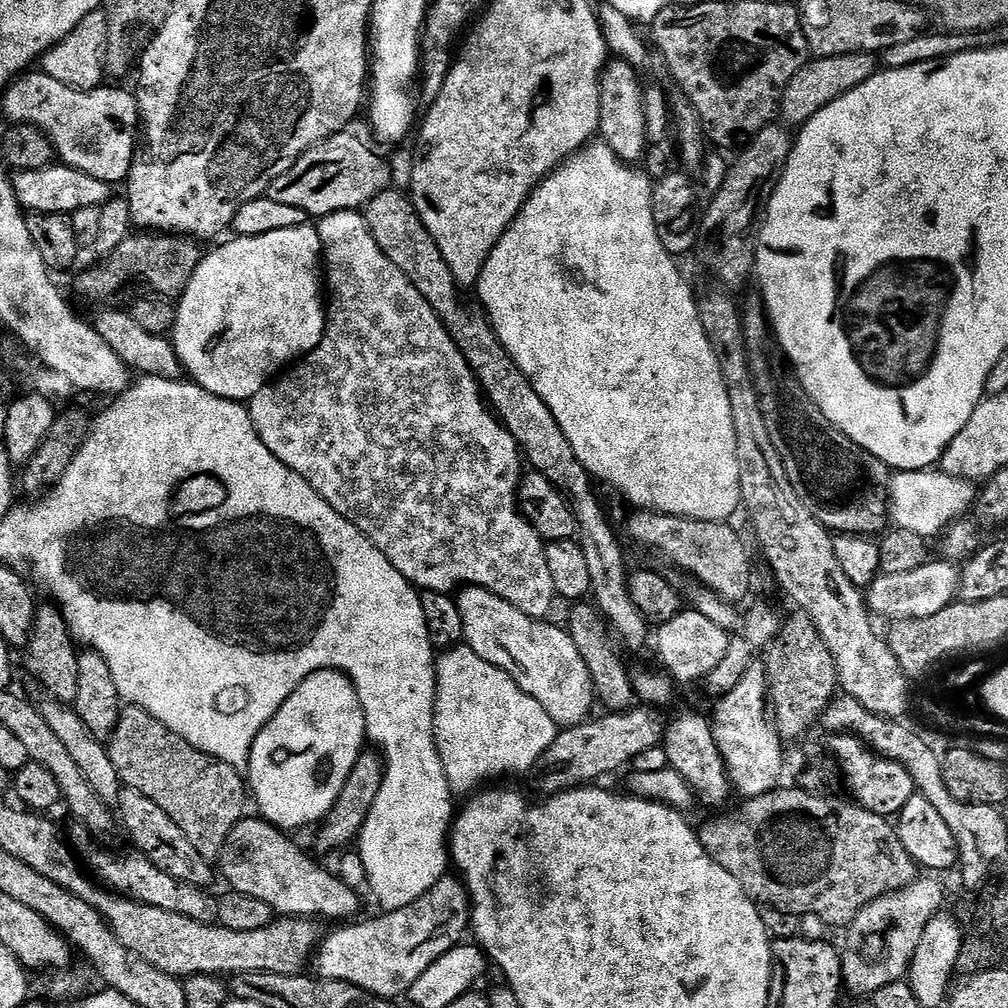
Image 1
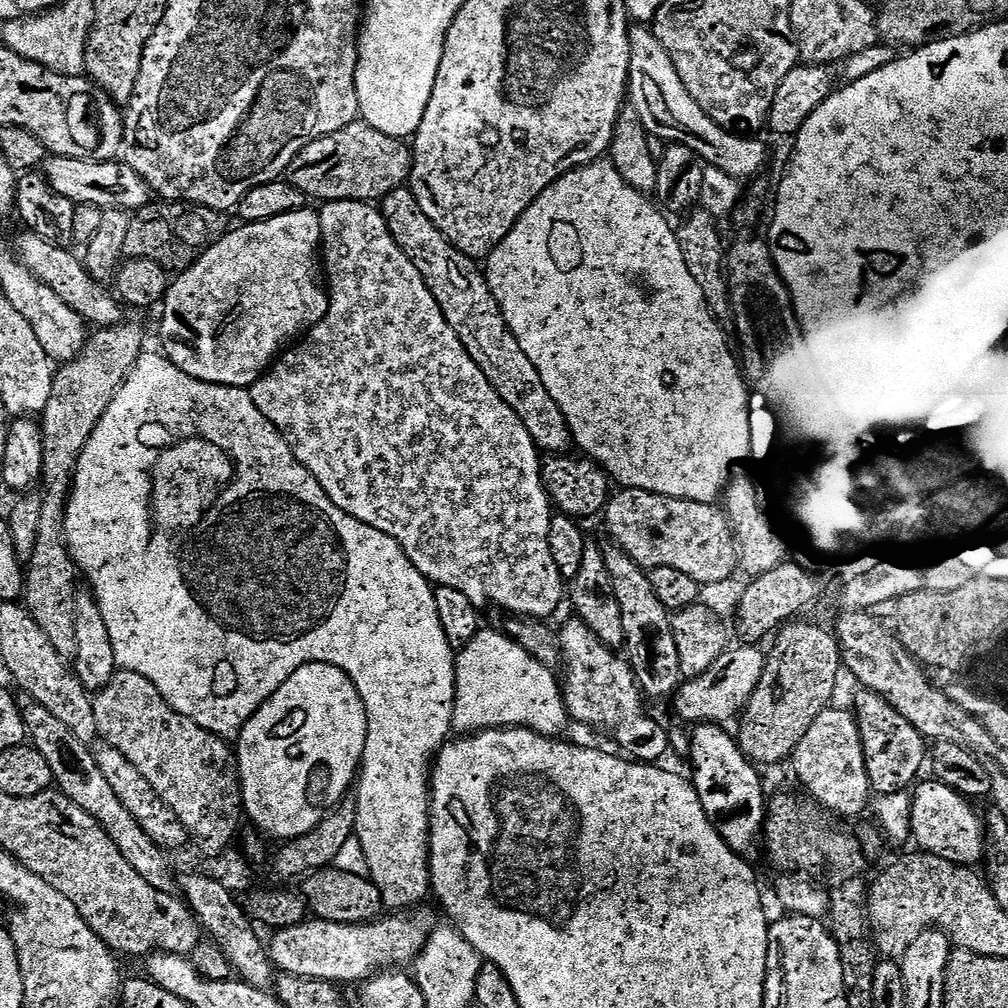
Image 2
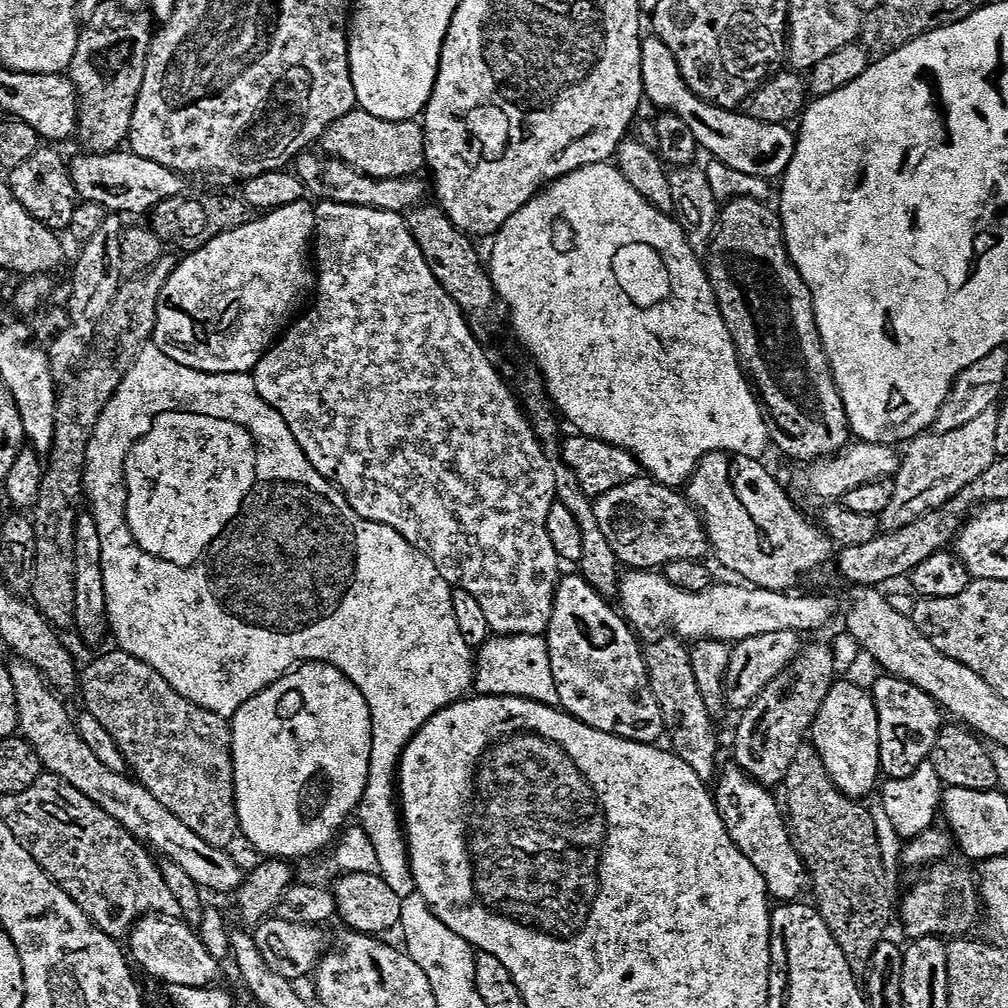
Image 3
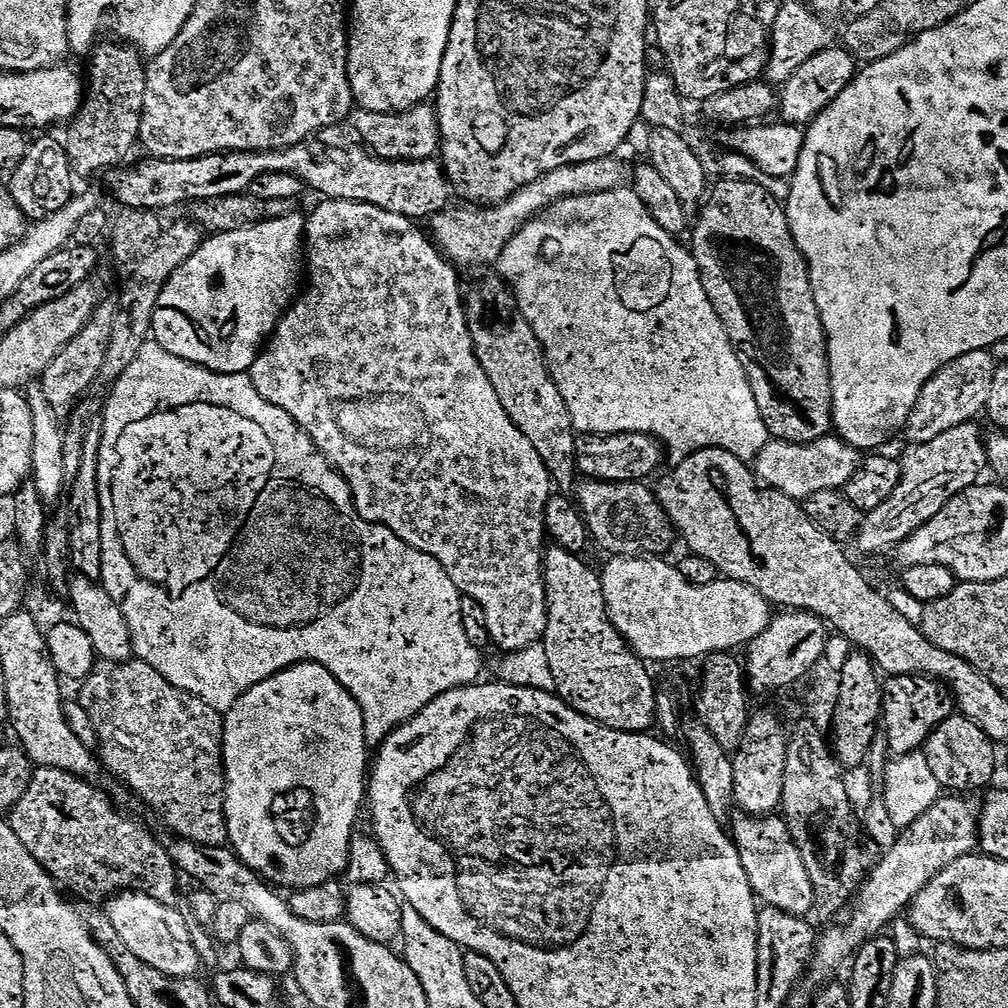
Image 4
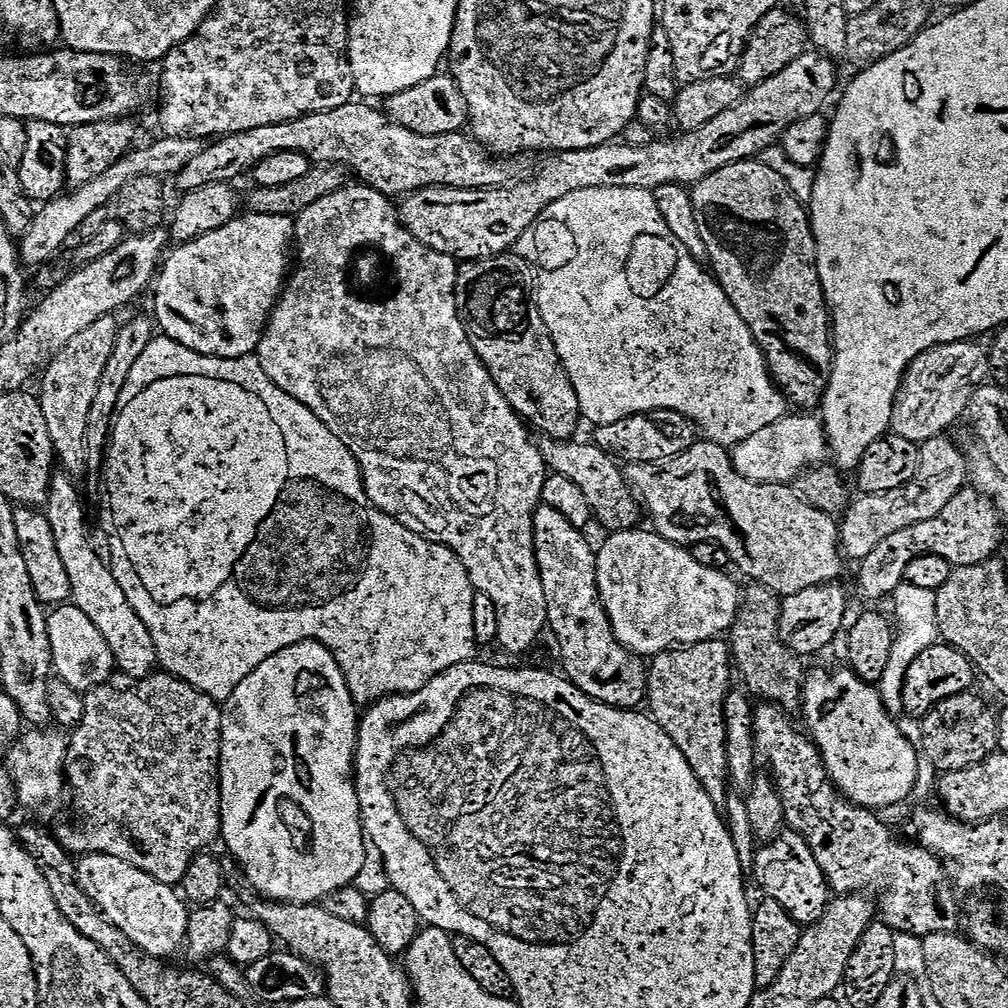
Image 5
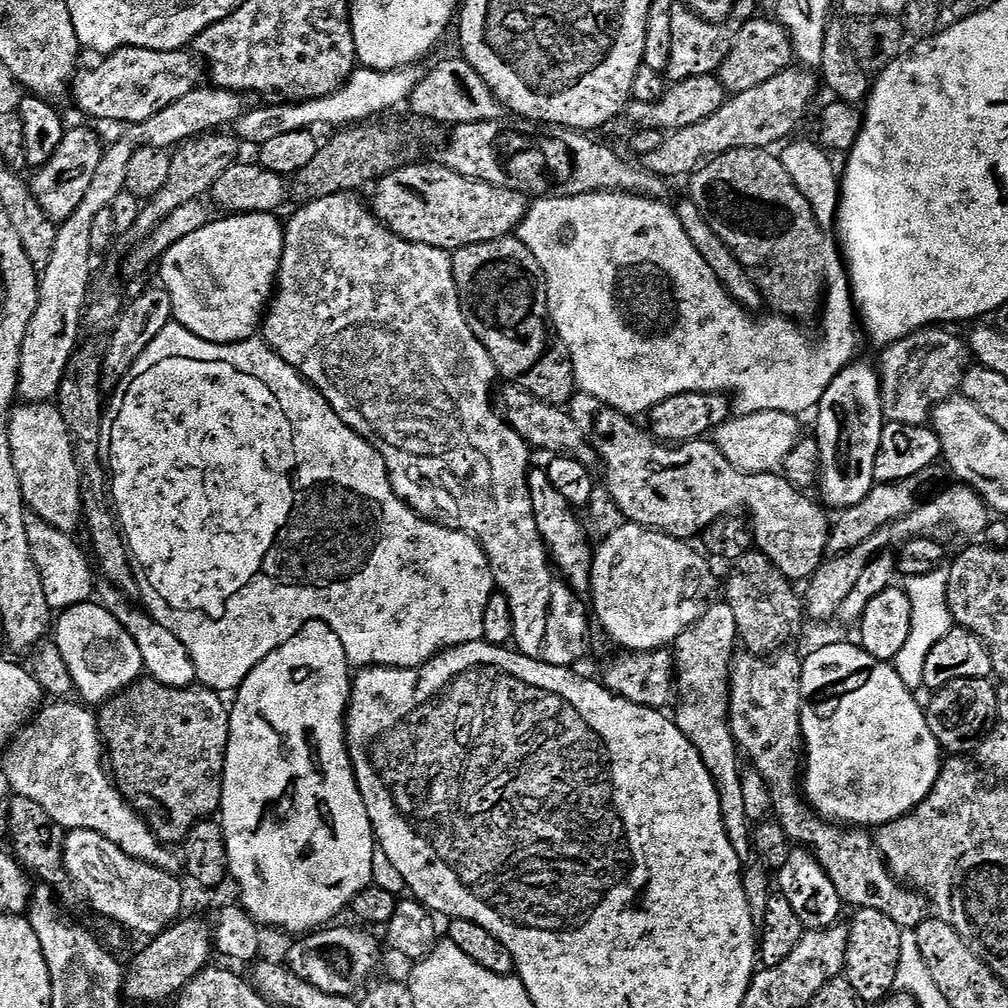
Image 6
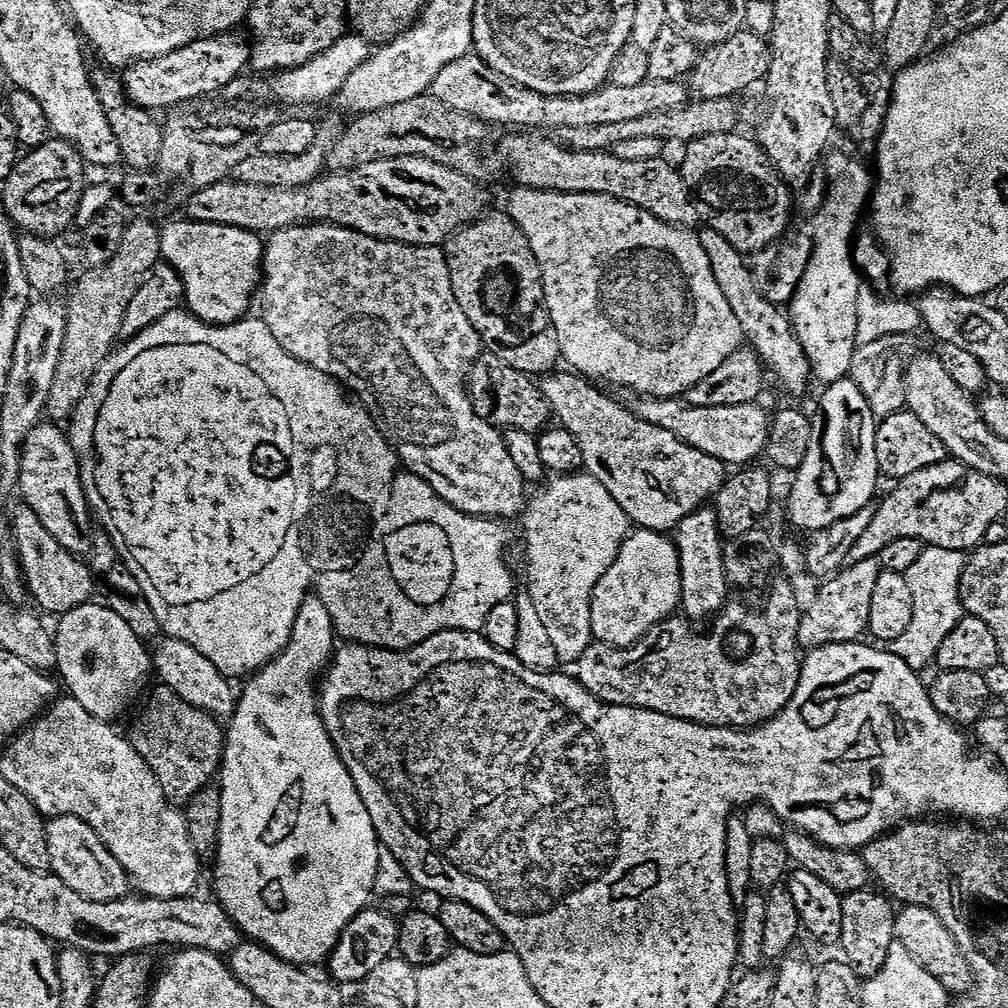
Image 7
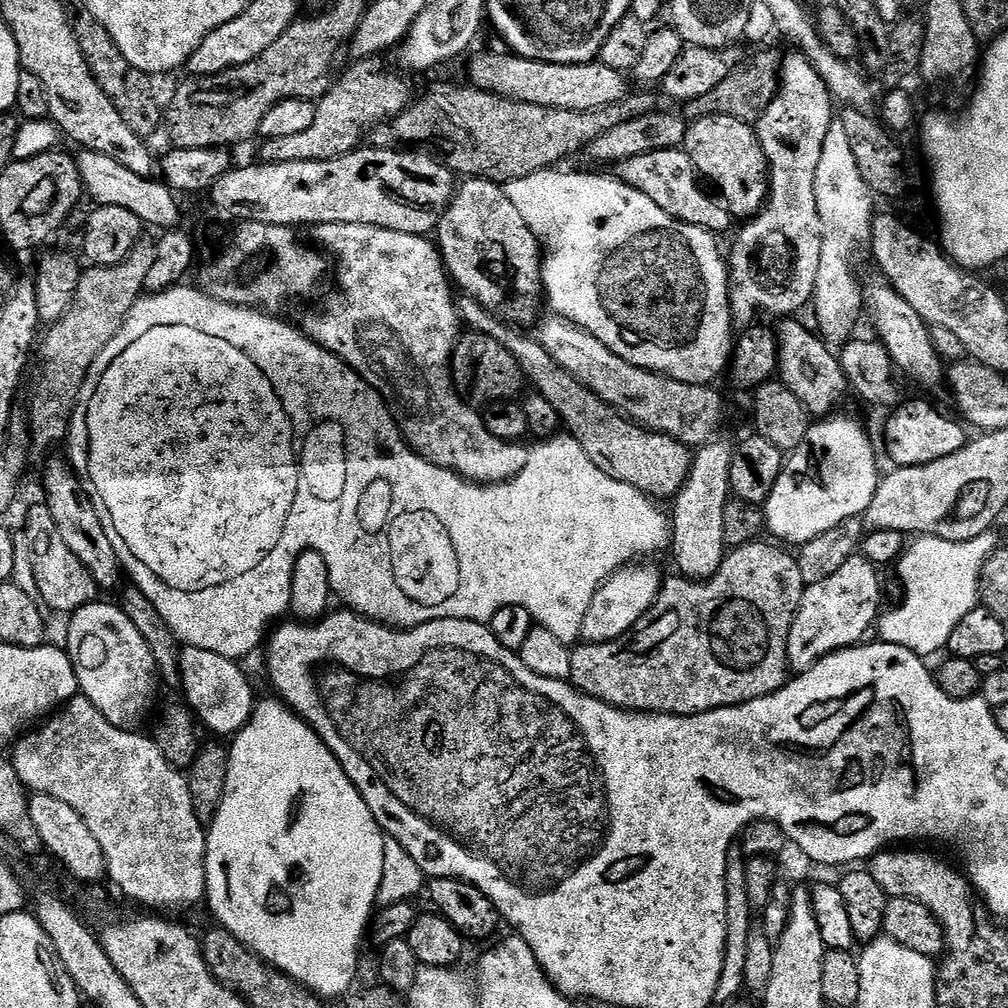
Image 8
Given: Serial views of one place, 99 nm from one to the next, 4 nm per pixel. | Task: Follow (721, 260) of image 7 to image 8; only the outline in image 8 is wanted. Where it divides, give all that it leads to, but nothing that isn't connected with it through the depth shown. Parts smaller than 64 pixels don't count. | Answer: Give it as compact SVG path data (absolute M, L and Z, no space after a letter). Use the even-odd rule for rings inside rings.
M784 318L779 321L780 328L778 327L778 343L780 345L780 362L778 365L778 379L780 383L784 384L792 393L794 394L794 398L798 398L798 402L802 402L802 406L806 411L811 414L813 417L816 418L824 418L827 417L829 414L835 413L837 411L836 403L839 402L840 399L843 398L844 395L849 395L850 392L850 385L848 383L848 379L844 377L844 371L842 370L842 366L840 365L837 353L833 351L831 347L815 331L812 332L810 329L807 328L804 324L799 324L796 321L796 318Z

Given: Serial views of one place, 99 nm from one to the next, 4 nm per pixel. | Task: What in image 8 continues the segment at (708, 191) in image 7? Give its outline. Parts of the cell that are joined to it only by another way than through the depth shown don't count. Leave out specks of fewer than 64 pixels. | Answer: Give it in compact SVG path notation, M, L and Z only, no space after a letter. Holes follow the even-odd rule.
M698 116L689 124L692 125L684 132L682 147L697 173L720 191L719 199L733 217L755 216L768 198L764 151L756 137L755 127L747 120L725 116Z

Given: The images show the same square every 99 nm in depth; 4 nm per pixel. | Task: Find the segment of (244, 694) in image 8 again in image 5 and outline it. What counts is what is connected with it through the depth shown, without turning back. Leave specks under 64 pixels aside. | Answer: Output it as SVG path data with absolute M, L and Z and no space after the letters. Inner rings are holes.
M60 470L53 475L52 485L48 491L46 515L50 522L50 530L54 530L54 542L58 545L58 554L66 565L66 574L70 574L72 590L71 603L86 614L102 630L102 636L110 646L116 658L117 669L123 675L134 678L151 676L158 664L156 643L142 618L138 618L138 610L130 606L122 586L118 586L118 578L114 578L111 567L96 553L92 545L92 536L88 533L88 512L80 501L77 481L67 472Z

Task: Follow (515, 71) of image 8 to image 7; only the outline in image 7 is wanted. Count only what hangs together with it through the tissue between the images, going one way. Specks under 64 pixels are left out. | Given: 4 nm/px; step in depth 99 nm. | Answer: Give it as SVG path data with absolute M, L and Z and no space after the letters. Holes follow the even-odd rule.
M469 54L450 62L438 78L434 78L430 95L446 102L462 114L470 114L485 125L513 124L516 130L548 130L544 128L581 128L606 126L609 122L630 122L646 114L662 114L662 110L678 110L689 103L690 88L684 80L648 80L638 86L620 86L609 82L585 96L543 96L510 78L498 74L480 56Z

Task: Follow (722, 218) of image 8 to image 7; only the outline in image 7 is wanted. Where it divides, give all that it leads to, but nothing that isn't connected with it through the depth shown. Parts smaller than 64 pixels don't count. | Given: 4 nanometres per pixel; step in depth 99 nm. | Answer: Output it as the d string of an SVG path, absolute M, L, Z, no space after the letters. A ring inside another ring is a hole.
M520 130L512 135L516 136L508 136L500 144L500 160L508 167L509 174L516 179L515 183L519 187L547 192L610 196L638 206L654 218L667 224L675 224L677 228L692 230L701 223L701 205L697 197L684 180L683 171L677 165L675 168L674 165L667 164L667 159L626 162L626 158L618 158L610 150L574 150L559 139L547 140L544 137L547 135L533 134L528 130Z

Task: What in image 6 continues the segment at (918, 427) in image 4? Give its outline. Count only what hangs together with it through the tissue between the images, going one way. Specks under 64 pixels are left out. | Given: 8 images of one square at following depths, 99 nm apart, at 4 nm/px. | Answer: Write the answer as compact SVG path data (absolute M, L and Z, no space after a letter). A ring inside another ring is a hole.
M940 326L914 332L902 342L903 347L912 348L896 364L892 372L891 351L884 350L878 363L880 397L885 421L893 424L924 426L929 423L932 410L943 400L951 400L957 395L965 372L970 367L970 349L963 339L955 336L955 331Z

